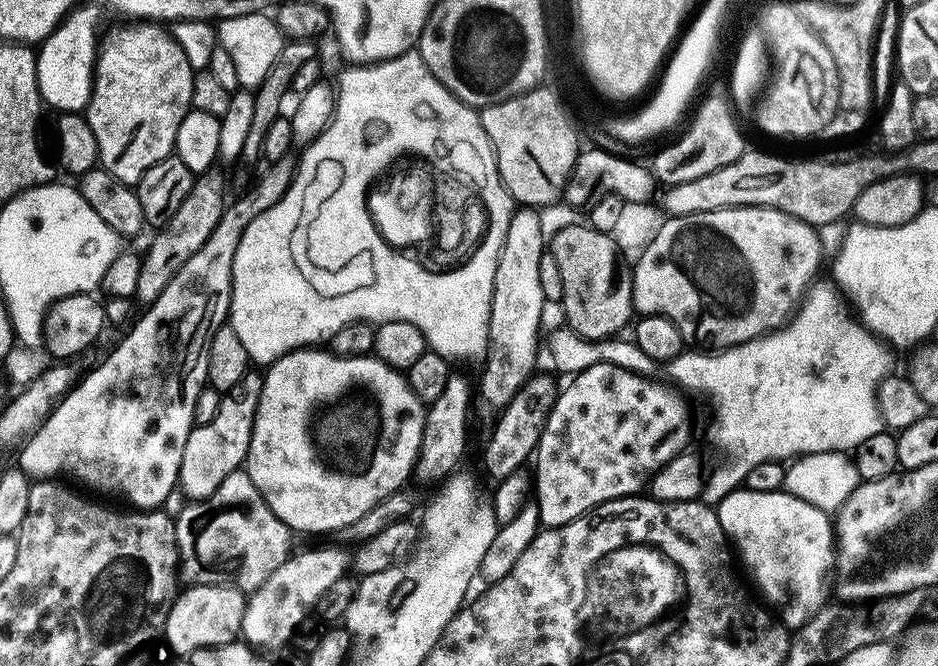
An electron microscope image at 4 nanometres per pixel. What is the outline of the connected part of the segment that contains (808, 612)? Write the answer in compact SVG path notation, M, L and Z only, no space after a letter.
M743 486L726 498L722 498L719 504L715 505L715 510L722 530L734 545L739 559L740 556L744 559L744 564L752 571L757 586L764 591L763 599L771 605L785 628L789 630L801 628L813 614L825 607L824 575L827 572L829 575L834 562L834 524L829 513L810 506L783 490L751 492L749 488Z

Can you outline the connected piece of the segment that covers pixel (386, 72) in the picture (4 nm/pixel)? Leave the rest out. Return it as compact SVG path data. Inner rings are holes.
M409 50L403 56L395 56L393 60L382 60L378 64L367 66L352 66L349 69L349 72L341 78L340 84L338 83L336 112L332 115L332 121L329 122L328 129L310 147L303 149L296 166L296 176L293 178L290 187L286 190L284 197L278 202L274 202L274 206L270 206L270 210L258 214L258 218L254 218L254 222L250 222L250 226L246 226L246 230L242 234L242 242L238 242L238 250L234 254L234 262L232 263L230 323L234 334L238 334L239 340L242 341L242 346L246 346L246 354L253 365L264 364L263 366L271 366L275 360L280 360L288 352L304 350L309 346L323 345L320 344L323 340L324 343L331 341L332 336L338 334L338 330L342 330L342 326L347 324L363 322L379 326L386 322L410 322L424 335L425 345L431 351L438 353L439 356L446 357L448 361L476 360L479 356L481 359L490 347L488 342L488 323L492 317L492 292L494 290L494 282L496 281L496 263L504 245L506 230L510 226L510 218L514 211L514 201L508 195L507 190L504 189L504 183L500 181L500 175L496 169L496 155L492 153L492 144L488 141L488 135L480 121L479 111L470 107L469 104L464 104L441 80L436 80L434 74L425 66L423 58L421 58L420 53L416 50Z

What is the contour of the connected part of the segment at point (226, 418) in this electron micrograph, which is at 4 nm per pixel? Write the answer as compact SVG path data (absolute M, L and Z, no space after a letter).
M250 370L242 378L242 382L238 382L238 386L230 386L230 390L221 395L218 414L214 414L210 422L193 427L182 450L178 481L179 491L184 491L189 501L210 498L210 494L214 494L214 490L218 490L218 486L222 486L222 482L226 482L230 474L241 471L248 459L248 447L252 441L263 385L263 375L259 371Z

